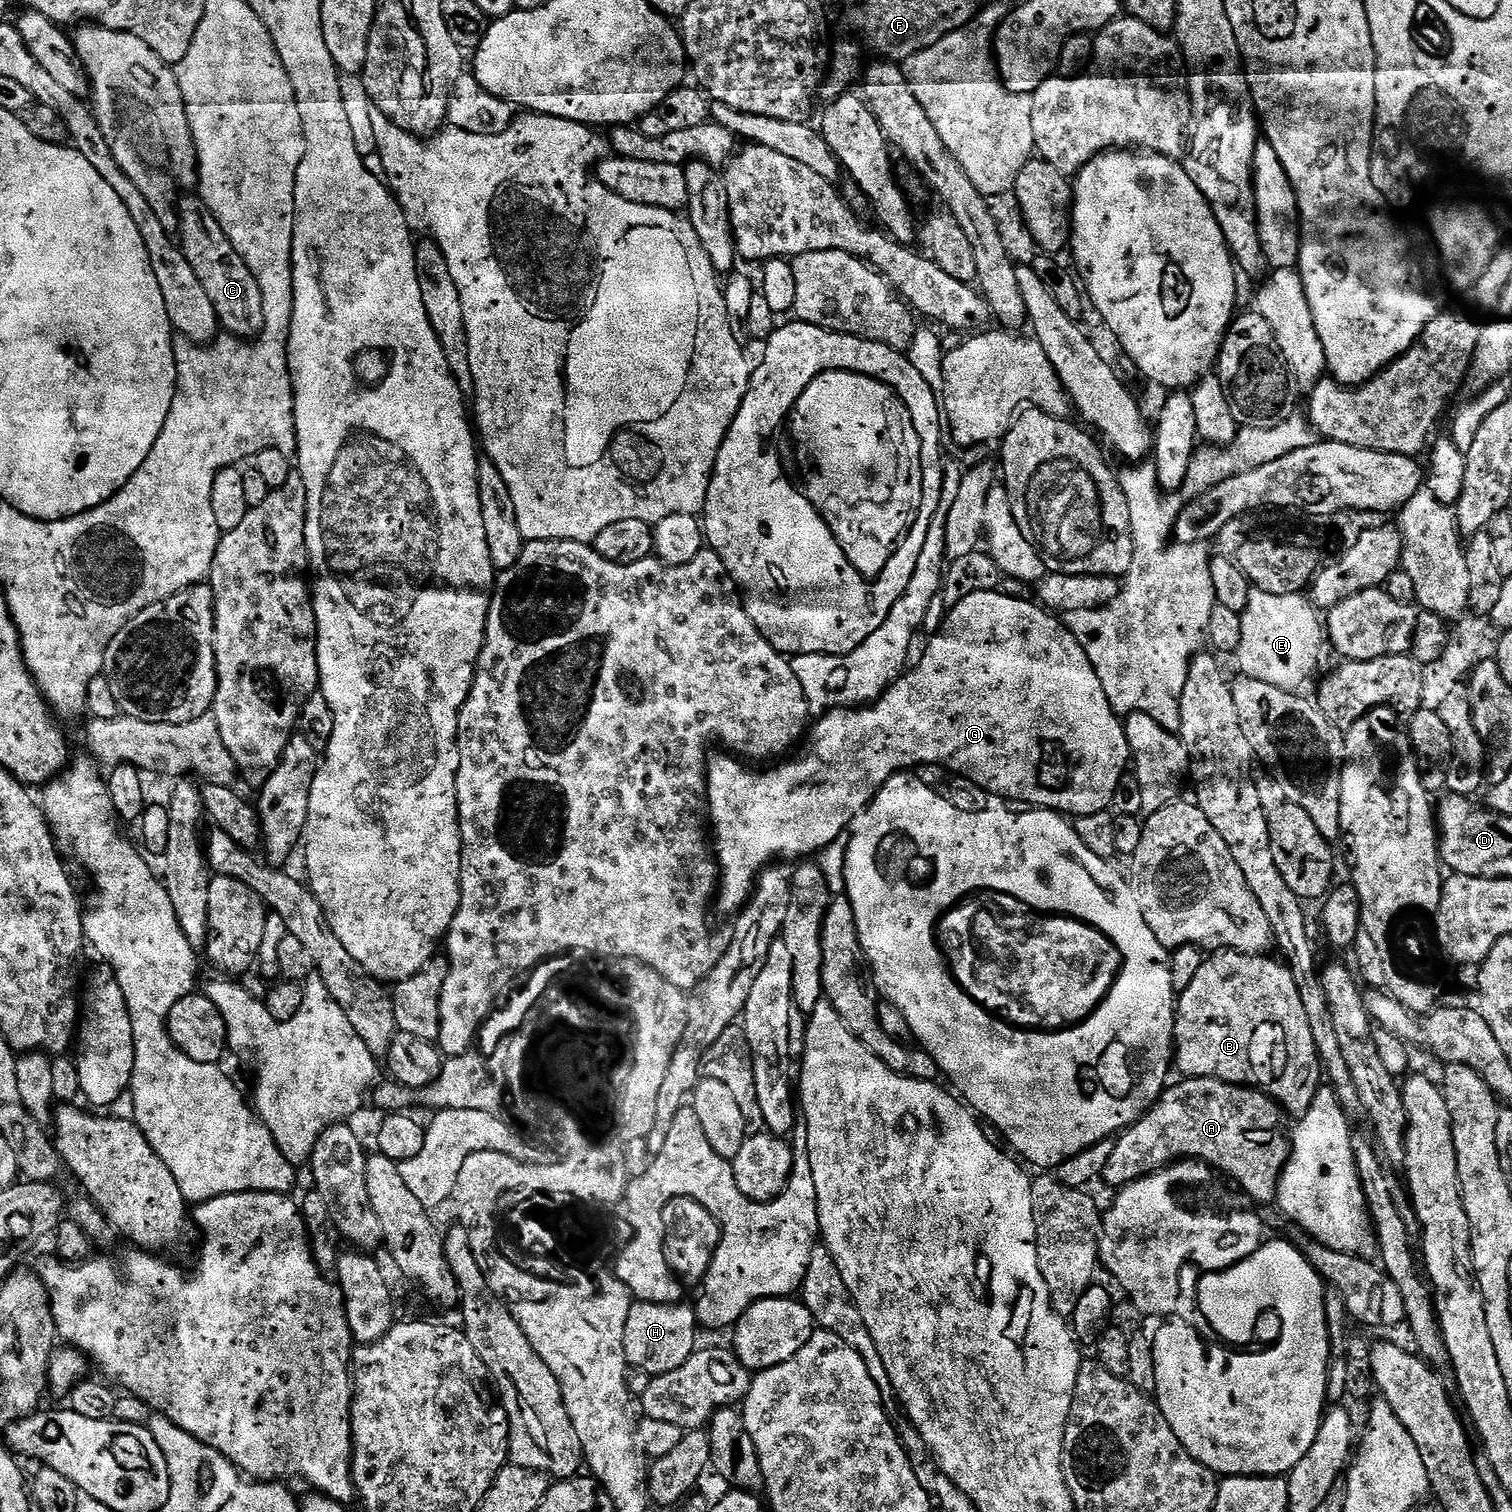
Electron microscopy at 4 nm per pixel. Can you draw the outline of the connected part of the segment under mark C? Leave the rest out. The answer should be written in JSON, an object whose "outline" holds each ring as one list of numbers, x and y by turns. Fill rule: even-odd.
{"outline":[[196,194,181,195,178,201,180,226,178,243,186,254,186,262,190,262,195,276,206,289,210,303,214,305,214,314,218,314,220,327,227,335,237,338,256,338,264,329,264,307,262,306,262,290,258,286,258,278,242,262,242,254,234,250,232,239,223,223,214,218,214,214,205,206]]}

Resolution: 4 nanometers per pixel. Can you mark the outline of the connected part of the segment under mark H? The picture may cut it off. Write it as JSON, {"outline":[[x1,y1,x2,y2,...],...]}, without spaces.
{"outline":[[684,1302,679,1304,633,1303,630,1314,626,1318,626,1334,624,1335,624,1349,631,1367,641,1368,650,1377,661,1376,670,1370,678,1370,678,1366,682,1366,682,1362,686,1362,692,1357,693,1352,698,1348,698,1343,696,1344,698,1321,695,1307,687,1308,686,1304]]}

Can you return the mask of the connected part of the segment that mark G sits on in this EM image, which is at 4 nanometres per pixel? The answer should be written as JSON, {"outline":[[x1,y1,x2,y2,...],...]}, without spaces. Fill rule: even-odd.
{"outline":[[1000,590,976,593,958,602,945,616,943,627,928,640,930,641,928,649,925,650,924,657,917,662,913,672,905,671,900,679,896,680,871,706,835,708,833,712,823,713,817,719,820,721,817,724,815,721,811,725,810,735,807,737,808,749,797,760,792,760,789,764,774,768,770,772,760,773,743,768,748,766,741,763,735,755,709,755,708,815,710,832,714,837,714,855,718,861,718,908,724,912,732,912,731,914,739,913,747,905,760,873,773,863,772,856,777,856,780,859,777,861,780,862,792,862,788,860,800,862,824,852,853,827,854,821,871,804,876,793,883,788,891,776,907,773,915,769,912,768,915,764,937,764,940,768,949,768,950,771,957,772,955,774,957,777,974,782,993,796,1000,797,1001,801,1017,800,1020,803,1017,805,1059,812,1068,818,1089,816,1111,809,1114,790,1118,790,1118,782,1130,768,1124,720,1111,709,1106,693,1102,690,1102,683,1098,680,1098,674,1094,672,1090,659,1083,653,1074,635,1064,625,1063,619,1057,618,1039,603,1031,604,1028,600,1019,600,1016,596,1003,596,1002,593,1003,591]]}

